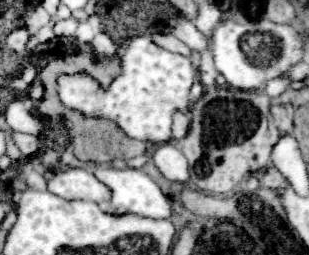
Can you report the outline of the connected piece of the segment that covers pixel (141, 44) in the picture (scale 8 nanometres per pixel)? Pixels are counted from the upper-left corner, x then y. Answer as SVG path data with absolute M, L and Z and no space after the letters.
M140 35L130 41L122 57L122 75L118 75L108 89L102 89L86 75L62 75L58 79L60 101L78 109L84 115L106 117L118 123L128 137L152 143L166 143L172 139L170 125L176 109L188 113L188 93L194 83L194 69L188 57L162 49L150 35Z

